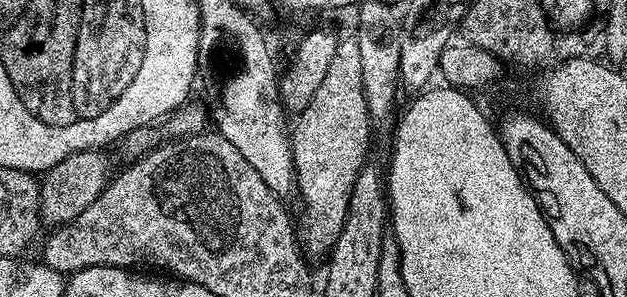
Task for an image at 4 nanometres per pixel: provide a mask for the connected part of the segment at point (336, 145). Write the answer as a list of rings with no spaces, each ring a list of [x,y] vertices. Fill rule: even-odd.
[[[345,37],[338,38],[337,48],[332,56],[332,60],[328,63],[327,74],[324,80],[320,82],[319,89],[316,90],[315,95],[311,98],[310,103],[306,108],[296,116],[297,124],[292,124],[291,127],[291,142],[293,145],[293,164],[295,165],[295,173],[297,174],[297,190],[298,196],[302,195],[305,198],[305,243],[303,239],[303,247],[306,251],[309,250],[313,255],[321,255],[321,257],[328,256],[329,252],[333,250],[335,241],[339,237],[339,233],[343,229],[343,223],[347,217],[347,209],[349,208],[349,198],[351,197],[351,185],[355,185],[355,177],[359,175],[362,167],[366,166],[367,159],[365,154],[369,151],[369,131],[371,132],[371,124],[369,121],[369,110],[367,109],[367,97],[363,93],[363,68],[361,58],[359,58],[359,45],[356,38]]]

